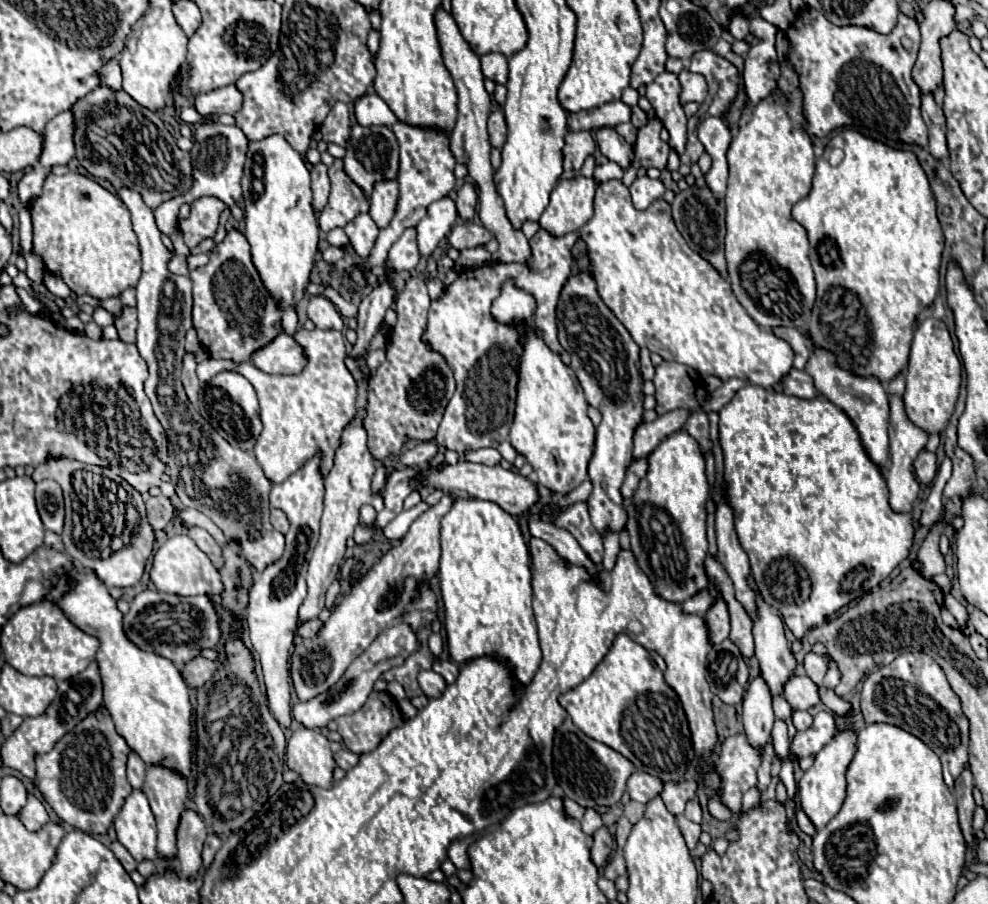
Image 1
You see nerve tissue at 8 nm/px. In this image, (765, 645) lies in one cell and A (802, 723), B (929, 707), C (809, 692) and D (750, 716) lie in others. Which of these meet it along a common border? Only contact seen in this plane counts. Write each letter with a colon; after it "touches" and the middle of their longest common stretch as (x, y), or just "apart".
A: apart
B: apart
C: touches (785, 683)
D: touches (766, 685)

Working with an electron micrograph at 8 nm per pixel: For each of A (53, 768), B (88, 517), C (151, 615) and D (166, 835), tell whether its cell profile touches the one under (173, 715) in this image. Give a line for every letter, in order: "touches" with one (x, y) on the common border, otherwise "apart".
A: touches (115, 728)
B: touches (95, 575)
C: touches (144, 649)
D: touches (169, 769)

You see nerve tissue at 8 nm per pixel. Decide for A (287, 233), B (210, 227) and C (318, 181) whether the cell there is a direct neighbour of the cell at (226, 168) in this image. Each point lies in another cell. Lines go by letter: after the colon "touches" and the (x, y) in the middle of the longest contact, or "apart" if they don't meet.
A: touches (242, 172)
B: touches (212, 196)
C: apart

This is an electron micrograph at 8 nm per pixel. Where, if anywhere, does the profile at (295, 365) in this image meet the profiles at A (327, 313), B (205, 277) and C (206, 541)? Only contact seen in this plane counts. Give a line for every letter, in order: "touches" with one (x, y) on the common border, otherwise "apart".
A: apart
B: touches (263, 346)
C: apart

